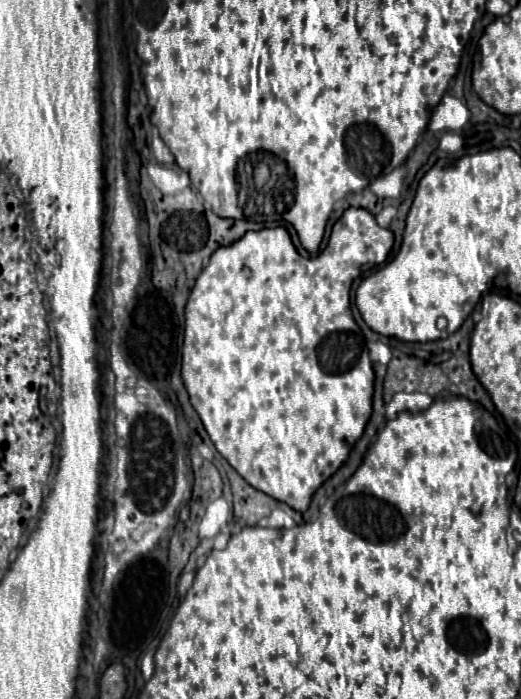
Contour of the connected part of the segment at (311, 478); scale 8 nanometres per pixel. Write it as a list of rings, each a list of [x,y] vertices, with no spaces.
[[[348,208],[344,216],[334,224],[330,242],[324,252],[313,258],[296,254],[290,244],[286,228],[264,228],[258,232],[246,232],[244,238],[230,246],[222,246],[210,258],[210,264],[198,276],[188,304],[186,304],[186,330],[184,330],[184,352],[182,352],[182,380],[190,394],[190,402],[198,412],[208,436],[212,438],[216,450],[228,460],[228,464],[256,490],[288,504],[296,512],[306,512],[314,492],[346,462],[350,450],[364,434],[364,428],[372,414],[372,394],[374,394],[374,368],[370,362],[370,352],[366,340],[352,318],[350,312],[350,288],[352,282],[366,270],[380,266],[394,244],[394,236],[388,228],[380,228],[374,216],[364,208]]]

